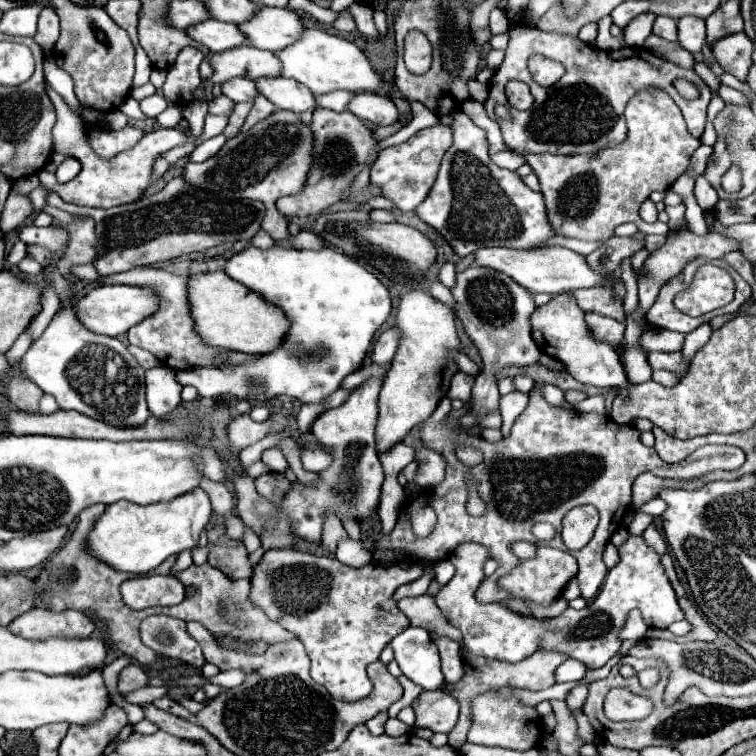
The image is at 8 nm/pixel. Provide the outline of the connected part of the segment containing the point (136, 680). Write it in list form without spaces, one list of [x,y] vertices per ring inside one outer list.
[[[128,664],[122,672],[120,672],[120,682],[118,682],[118,690],[122,694],[134,692],[138,688],[148,686],[148,674],[144,672],[142,666],[138,664]]]

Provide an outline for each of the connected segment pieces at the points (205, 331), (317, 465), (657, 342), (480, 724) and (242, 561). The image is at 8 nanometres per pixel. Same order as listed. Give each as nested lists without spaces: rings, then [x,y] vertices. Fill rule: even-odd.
[[[206,272],[190,276],[190,310],[200,336],[214,346],[222,346],[236,352],[266,354],[282,346],[290,322],[280,308],[274,308],[268,300],[262,300],[256,292],[250,292],[244,284],[226,276],[226,272]]]
[[[302,446],[300,460],[302,460],[302,468],[310,470],[310,472],[320,472],[326,466],[330,466],[330,454],[324,450],[308,450]]]
[[[650,330],[640,336],[640,346],[646,352],[676,352],[682,350],[684,334],[670,330]]]
[[[498,688],[484,692],[472,700],[472,728],[468,742],[482,746],[500,746],[510,750],[530,750],[532,742],[540,736],[540,716],[536,706],[522,704],[514,696],[514,688]]]
[[[214,546],[208,558],[208,564],[222,570],[230,580],[238,580],[242,576],[250,576],[250,560],[244,546],[240,548],[222,548]]]

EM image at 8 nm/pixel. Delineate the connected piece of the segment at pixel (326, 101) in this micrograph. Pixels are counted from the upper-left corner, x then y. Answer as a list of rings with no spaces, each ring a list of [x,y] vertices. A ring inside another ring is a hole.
[[[342,90],[342,92],[332,92],[332,94],[324,94],[324,96],[316,96],[316,102],[324,108],[330,108],[330,110],[346,110],[350,100],[354,98],[354,94]]]

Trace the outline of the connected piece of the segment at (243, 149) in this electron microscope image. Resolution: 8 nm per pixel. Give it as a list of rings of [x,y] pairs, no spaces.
[[[276,110],[266,120],[258,122],[248,132],[240,132],[236,138],[230,138],[218,154],[200,164],[186,162],[182,178],[188,184],[194,184],[206,192],[218,192],[220,196],[250,198],[260,200],[266,206],[266,216],[262,228],[278,242],[286,240],[294,248],[322,248],[322,238],[312,232],[298,232],[290,236],[288,220],[276,208],[276,200],[288,194],[298,194],[304,188],[308,170],[312,164],[312,132],[306,124],[300,122],[298,114]]]

